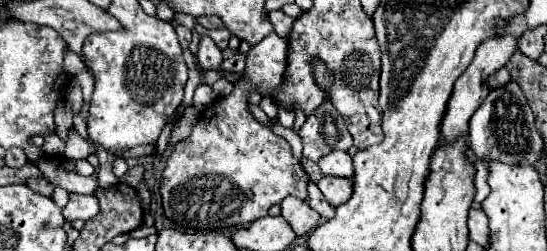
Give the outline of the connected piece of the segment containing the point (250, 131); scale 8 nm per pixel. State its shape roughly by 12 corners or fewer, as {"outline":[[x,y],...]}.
{"outline":[[271,32],[175,144],[161,180],[183,230],[251,224],[309,176],[249,112],[279,88]]}

